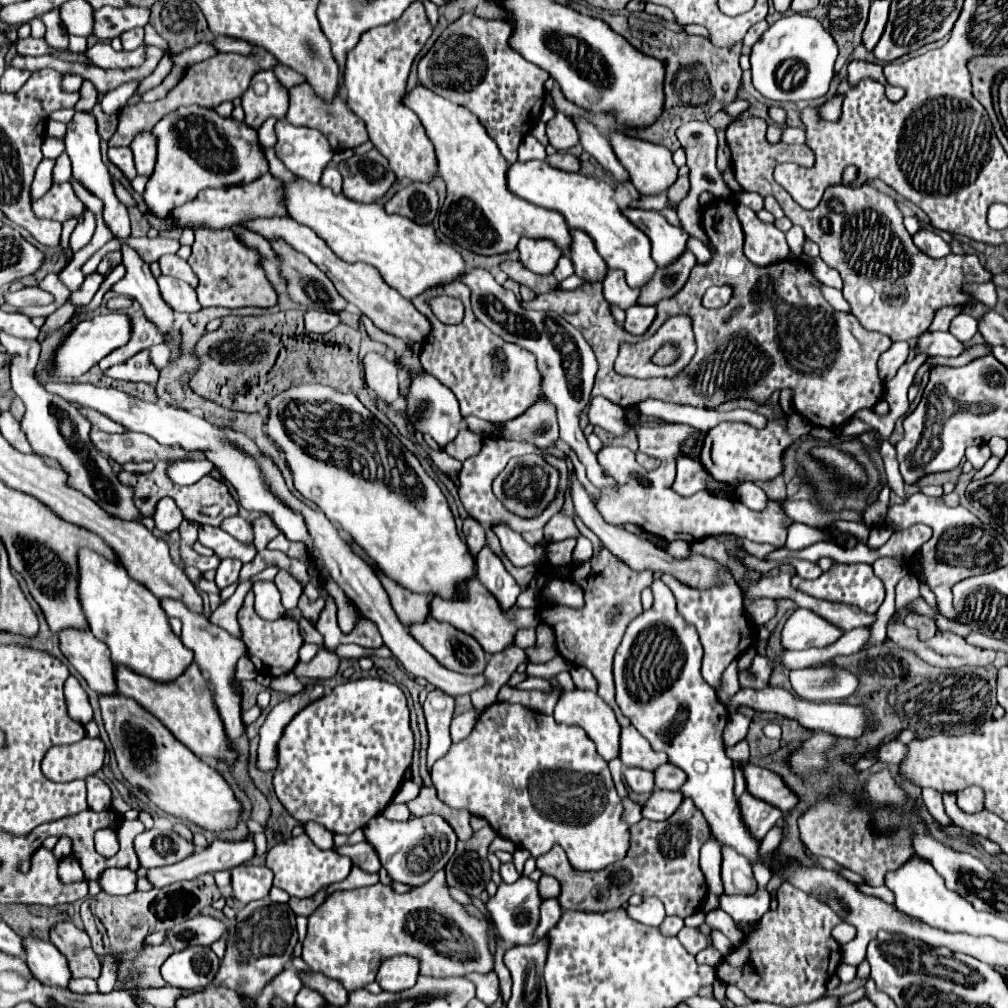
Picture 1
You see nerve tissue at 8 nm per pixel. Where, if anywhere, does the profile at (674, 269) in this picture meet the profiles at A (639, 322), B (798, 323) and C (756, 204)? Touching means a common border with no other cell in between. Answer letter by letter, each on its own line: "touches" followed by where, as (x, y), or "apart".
A: touches (647, 304)
B: touches (681, 288)
C: apart

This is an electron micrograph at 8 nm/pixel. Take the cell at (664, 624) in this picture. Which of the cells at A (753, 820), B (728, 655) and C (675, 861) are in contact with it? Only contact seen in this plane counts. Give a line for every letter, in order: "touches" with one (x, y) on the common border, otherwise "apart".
A: touches (744, 823)
B: touches (696, 632)
C: touches (701, 813)

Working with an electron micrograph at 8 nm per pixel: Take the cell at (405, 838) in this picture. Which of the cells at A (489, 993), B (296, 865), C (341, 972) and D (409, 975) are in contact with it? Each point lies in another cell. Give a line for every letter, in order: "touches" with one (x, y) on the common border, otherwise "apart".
A: apart
B: apart
C: touches (430, 879)
D: apart

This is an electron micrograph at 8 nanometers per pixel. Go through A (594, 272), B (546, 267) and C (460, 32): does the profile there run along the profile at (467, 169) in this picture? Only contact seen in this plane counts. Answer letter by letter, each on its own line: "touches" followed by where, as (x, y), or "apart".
A: touches (571, 239)
B: touches (543, 237)
C: touches (473, 113)

